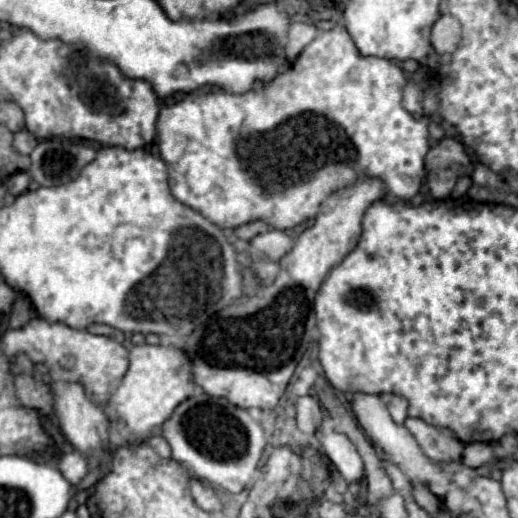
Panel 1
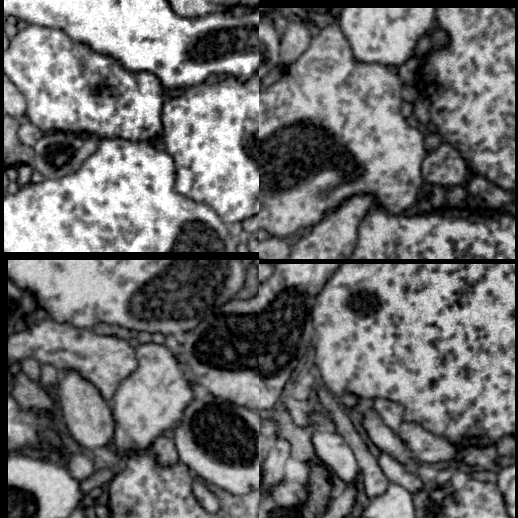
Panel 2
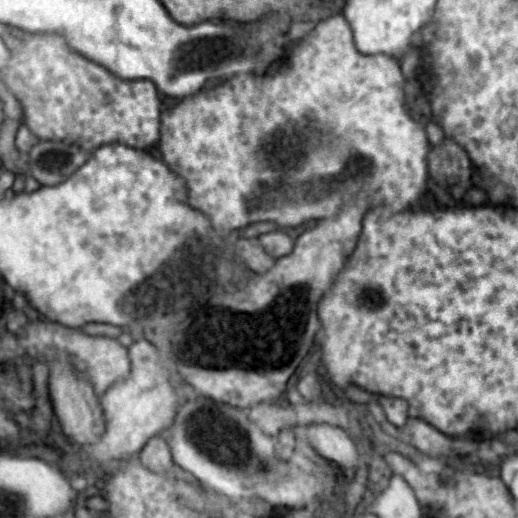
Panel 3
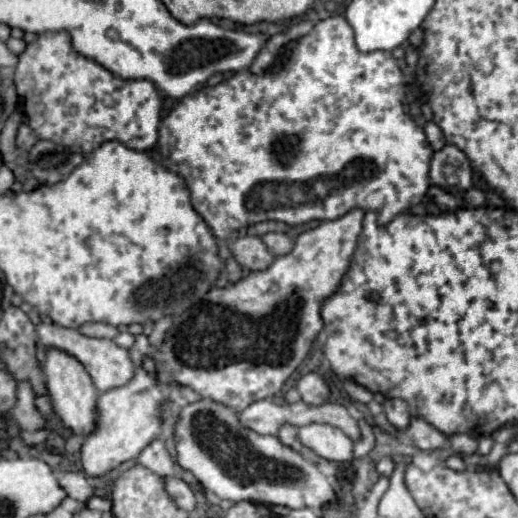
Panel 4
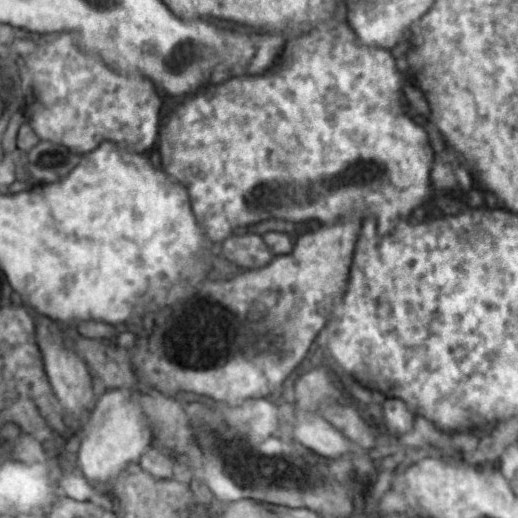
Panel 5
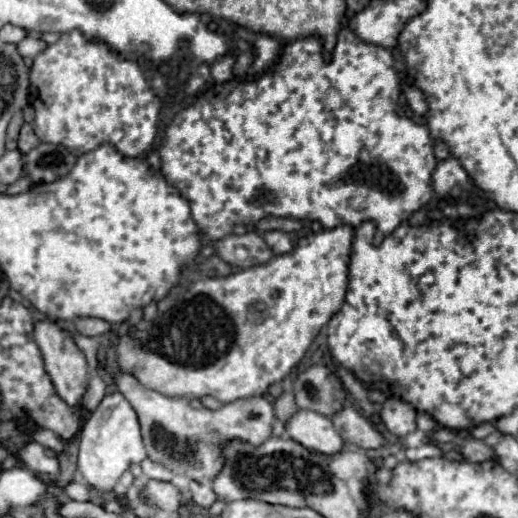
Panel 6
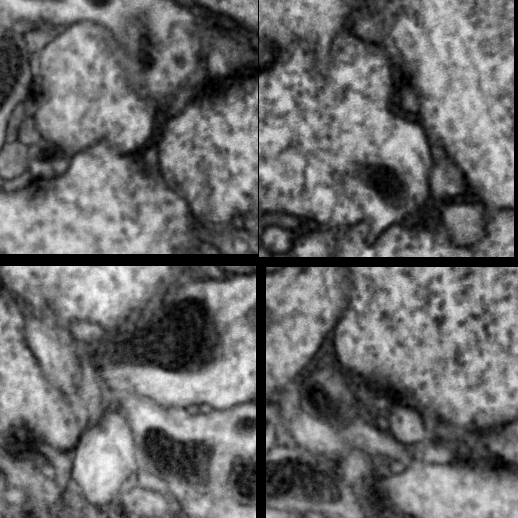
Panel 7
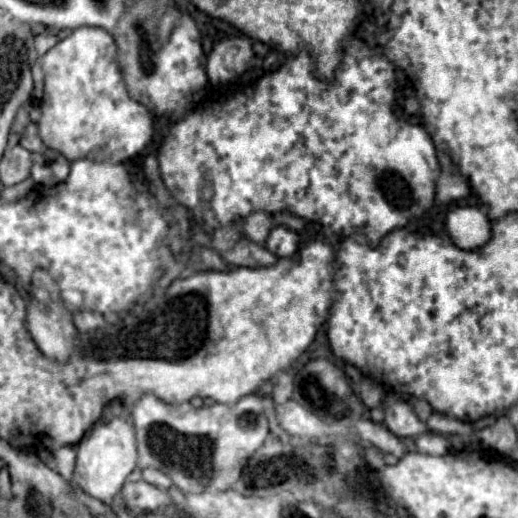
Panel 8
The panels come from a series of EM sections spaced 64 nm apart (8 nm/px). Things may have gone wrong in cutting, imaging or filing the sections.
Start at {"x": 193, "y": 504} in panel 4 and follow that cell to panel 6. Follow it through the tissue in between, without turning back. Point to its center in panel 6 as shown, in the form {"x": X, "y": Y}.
{"x": 165, "y": 495}

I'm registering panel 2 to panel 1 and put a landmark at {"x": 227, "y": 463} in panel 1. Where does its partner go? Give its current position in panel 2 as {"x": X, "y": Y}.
{"x": 235, "y": 464}

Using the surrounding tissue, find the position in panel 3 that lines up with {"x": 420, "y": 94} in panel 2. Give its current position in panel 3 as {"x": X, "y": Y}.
{"x": 424, "y": 87}

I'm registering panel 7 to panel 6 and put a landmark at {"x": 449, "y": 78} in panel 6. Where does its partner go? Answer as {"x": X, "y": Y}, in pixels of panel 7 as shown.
{"x": 444, "y": 76}

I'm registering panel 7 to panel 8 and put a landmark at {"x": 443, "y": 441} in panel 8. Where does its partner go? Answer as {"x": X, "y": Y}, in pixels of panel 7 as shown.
{"x": 449, "y": 448}

